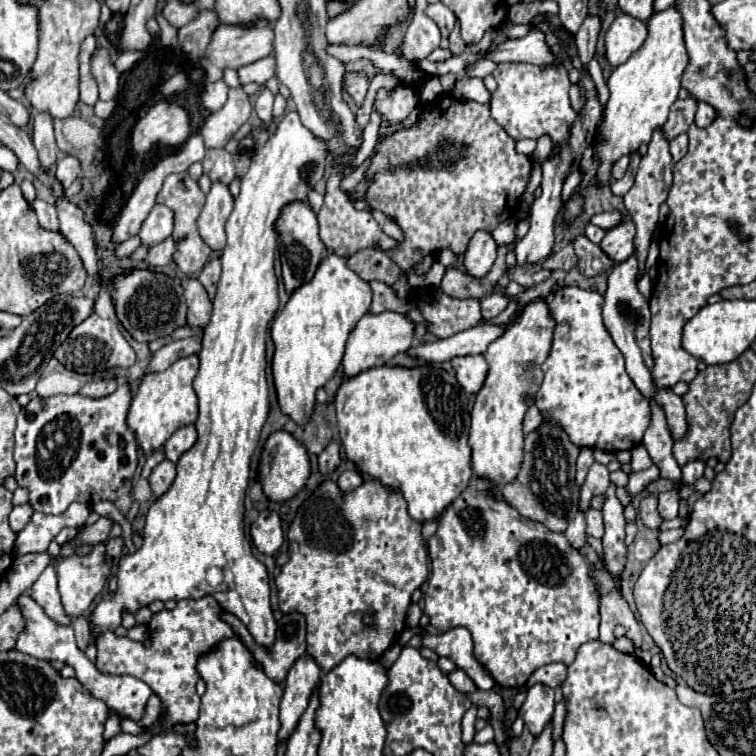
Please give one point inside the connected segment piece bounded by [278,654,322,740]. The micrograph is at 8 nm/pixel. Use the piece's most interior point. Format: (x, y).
(303, 680)

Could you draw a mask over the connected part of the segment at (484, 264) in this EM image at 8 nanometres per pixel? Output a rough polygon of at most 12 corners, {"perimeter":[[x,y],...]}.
{"perimeter":[[476,230],[464,254],[466,272],[484,276],[496,260],[488,230]]}

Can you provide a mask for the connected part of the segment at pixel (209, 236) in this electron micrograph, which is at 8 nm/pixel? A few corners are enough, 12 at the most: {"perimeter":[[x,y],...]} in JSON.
{"perimeter":[[212,182],[198,218],[200,236],[214,252],[226,242],[224,224],[234,196]]}

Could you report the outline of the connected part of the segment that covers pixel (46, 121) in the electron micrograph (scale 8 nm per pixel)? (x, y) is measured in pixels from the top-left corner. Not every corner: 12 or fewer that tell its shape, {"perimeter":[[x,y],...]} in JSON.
{"perimeter":[[34,114],[34,146],[44,168],[58,160],[54,118]]}

